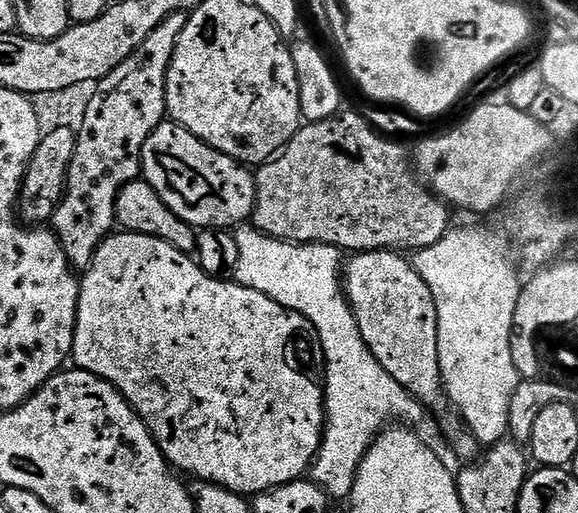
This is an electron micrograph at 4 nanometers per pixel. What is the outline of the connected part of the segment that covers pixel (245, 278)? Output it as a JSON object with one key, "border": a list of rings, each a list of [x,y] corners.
{"border":[[[254,226],[237,227],[234,235],[238,242],[235,283],[258,290],[291,312],[302,314],[316,328],[324,351],[324,439],[316,451],[310,479],[329,497],[351,497],[358,466],[391,421],[388,419],[400,404],[402,390],[390,374],[374,366],[372,352],[358,330],[342,287],[341,249],[329,244],[291,244],[267,236]]]}

